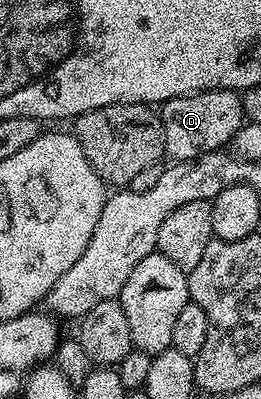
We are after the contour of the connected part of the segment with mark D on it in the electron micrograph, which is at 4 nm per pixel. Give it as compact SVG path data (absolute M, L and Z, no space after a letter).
M213 88L207 92L194 92L190 96L177 96L160 108L162 146L167 157L174 162L195 160L206 152L225 149L242 128L242 97L229 88Z

